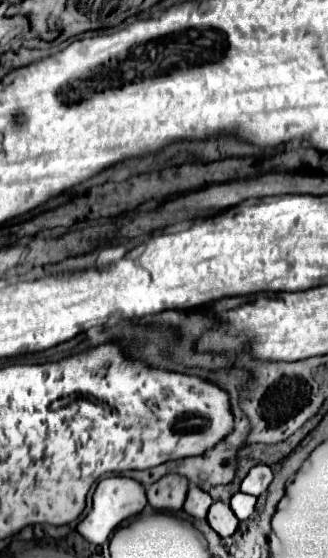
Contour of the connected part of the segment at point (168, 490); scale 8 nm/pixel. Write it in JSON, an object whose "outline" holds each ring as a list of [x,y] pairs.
{"outline":[[[166,475],[146,489],[148,503],[158,511],[180,511],[188,493],[188,479]]]}

